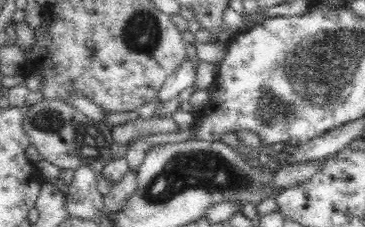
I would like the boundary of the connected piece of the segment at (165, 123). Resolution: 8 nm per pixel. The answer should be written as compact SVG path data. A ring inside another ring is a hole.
M171 116L137 117L117 128L112 128L114 141L119 144L136 141L139 137L154 134L178 132L178 127Z

